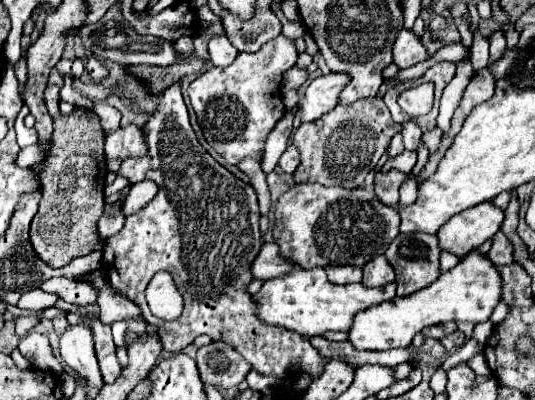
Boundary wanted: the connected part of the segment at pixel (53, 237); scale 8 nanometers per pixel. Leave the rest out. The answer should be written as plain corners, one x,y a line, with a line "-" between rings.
48,86
44,92
48,112
54,120
52,152
46,168
42,170
42,200
30,226
30,242
38,256
52,268
62,268
70,260
102,250
104,244
96,234
96,222
104,214
104,130
94,110
74,108
70,114
62,114
58,106
58,88

